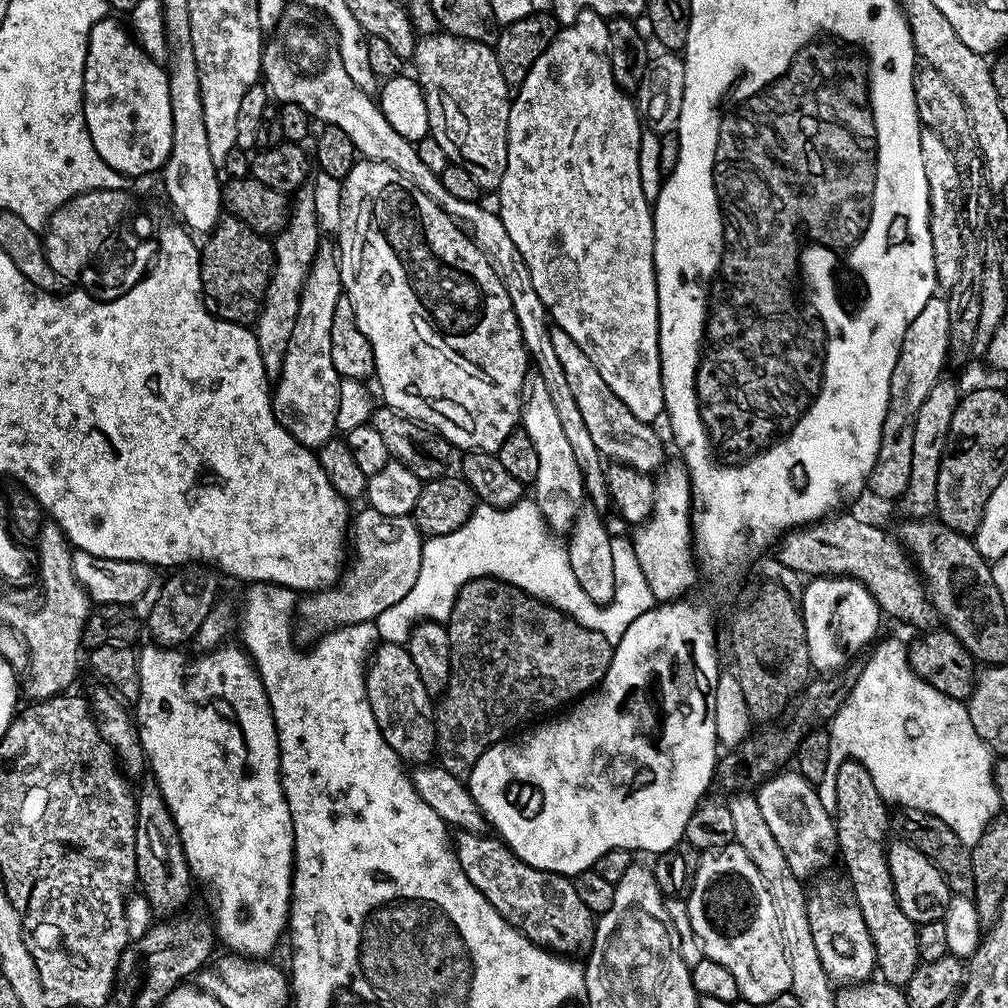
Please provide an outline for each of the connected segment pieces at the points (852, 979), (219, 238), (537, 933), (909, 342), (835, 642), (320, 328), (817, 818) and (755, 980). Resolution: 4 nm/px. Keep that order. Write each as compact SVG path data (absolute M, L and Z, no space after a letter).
M824 890L824 904L828 904L828 912L816 912L816 920L810 920L810 924L816 924L814 946L818 946L818 958L822 958L829 980L840 986L871 981L877 971L870 930L866 930L866 922L855 903L845 900L834 890Z
M231 214L221 215L205 240L208 241L200 248L200 286L203 295L210 301L219 319L229 320L231 324L251 325L260 314L266 286L272 277L273 241L267 235L250 230L249 226Z
M463 830L457 831L454 836L454 851L456 853L456 860L462 866L462 870L466 874L466 878L470 878L472 885L479 890L482 894L482 898L486 898L486 902L490 902L490 906L494 906L494 910L498 910L498 914L505 922L510 925L511 928L518 929L519 932L526 937L526 939L532 944L536 944L540 948L546 948L553 954L576 954L581 950L587 949L592 943L592 935L596 933L596 920L590 910L586 910L586 905L582 903L582 898L578 898L578 890L576 889L575 883L567 876L560 876L556 872L547 872L546 870L538 870L534 866L526 866L526 862L521 860L508 849L507 844L503 840L497 838L495 835L487 834L484 836L480 832L465 832Z
M937 294L922 306L922 311L904 335L900 347L900 357L894 366L894 374L890 378L890 398L884 419L884 429L880 439L878 458L874 462L874 470L866 481L867 491L873 492L880 500L895 501L906 490L906 482L910 482L910 450L914 434L914 418L918 418L918 406L930 394L930 386L941 379L944 359L949 359L948 339L950 338L950 310L947 299Z
M818 576L807 581L804 588L804 597L799 597L798 607L800 615L804 617L806 630L806 646L810 654L813 669L820 674L835 674L847 667L860 651L871 645L877 639L876 631L880 628L882 613L876 605L876 599L865 584L853 580L851 576Z
M327 246L321 247L316 260L308 271L308 281L300 295L298 318L294 326L294 334L290 334L290 346L286 350L286 358L282 362L279 379L274 384L272 407L276 410L276 421L291 434L303 448L318 450L327 440L337 435L336 415L338 414L338 398L342 377L334 370L334 362L330 362L330 322L334 322L334 306L338 306L338 298L342 294L340 287L340 266L338 256Z
M795 770L777 772L754 792L758 806L762 809L762 818L766 818L766 826L770 826L782 854L786 854L790 870L794 870L794 874L801 878L822 871L831 862L832 856L834 860L838 852L833 813L816 792L819 791L814 785Z
M733 842L726 846L718 846L709 852L699 853L692 878L692 889L686 897L686 903L690 926L700 944L701 953L707 959L718 962L718 966L726 966L726 970L734 974L740 999L750 1001L753 1006L766 1006L774 998L778 998L778 994L791 989L790 962L786 962L786 950L782 946L782 926L778 926L778 914L774 914L770 890L766 890L766 882L762 882L758 866L750 862L750 854L746 854L742 846Z

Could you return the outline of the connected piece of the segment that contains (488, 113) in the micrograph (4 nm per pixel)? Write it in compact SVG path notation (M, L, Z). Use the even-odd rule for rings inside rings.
M437 31L437 36L417 39L414 53L416 64L415 79L420 81L420 89L426 98L428 111L428 131L446 150L449 161L457 164L474 178L481 190L499 189L502 174L506 174L506 158L508 157L508 119L512 102L506 78L502 78L502 70L498 70L498 58L491 43L482 40L467 40L450 36L447 32Z

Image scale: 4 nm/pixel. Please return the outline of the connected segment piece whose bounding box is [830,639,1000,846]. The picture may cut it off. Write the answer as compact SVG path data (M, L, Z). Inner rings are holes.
M882 640L875 645L877 648L872 657L863 661L857 685L845 695L844 704L830 721L830 731L838 745L839 755L841 752L841 757L857 760L866 766L866 770L870 770L870 778L874 778L874 786L878 786L878 794L889 805L901 804L910 808L906 810L937 816L964 844L976 845L988 824L1000 812L998 790L992 779L994 753L974 730L967 703L934 690L934 686L914 674L905 641Z

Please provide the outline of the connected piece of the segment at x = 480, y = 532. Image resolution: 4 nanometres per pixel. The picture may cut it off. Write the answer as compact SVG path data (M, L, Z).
M522 499L509 508L491 508L489 504L477 503L472 516L458 530L424 540L418 578L410 594L376 616L377 637L386 644L407 645L413 624L422 620L448 621L462 586L471 580L491 576L493 580L504 580L526 594L552 604L574 618L574 622L586 626L586 630L598 630L598 634L614 646L622 634L626 634L630 622L642 618L642 614L650 611L657 601L654 594L650 594L642 566L638 566L638 554L634 554L631 539L627 535L613 535L610 547L614 558L614 598L606 605L598 605L574 578L567 547L549 531L534 499Z

